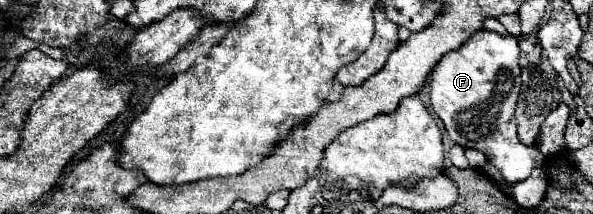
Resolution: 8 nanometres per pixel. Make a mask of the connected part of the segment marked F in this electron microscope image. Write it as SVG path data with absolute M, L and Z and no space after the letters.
M479 30L475 32L459 50L445 54L431 72L431 106L435 114L443 120L451 140L463 148L481 150L487 160L501 172L505 186L511 190L517 182L529 178L533 168L545 164L545 156L535 146L525 146L517 138L515 128L515 104L521 88L521 66L519 66L519 44L513 36L501 36L495 32Z

